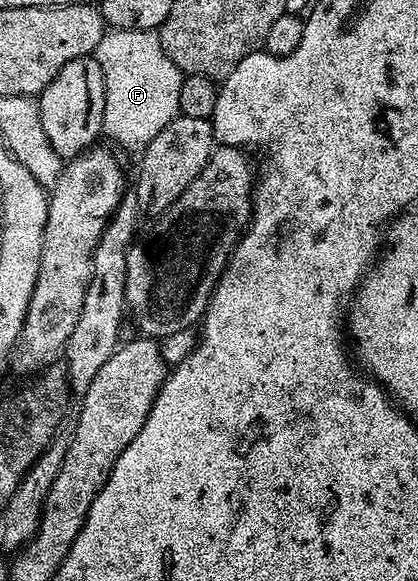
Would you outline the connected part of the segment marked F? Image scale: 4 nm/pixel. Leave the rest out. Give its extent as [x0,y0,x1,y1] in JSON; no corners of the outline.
[94,29,185,156]

